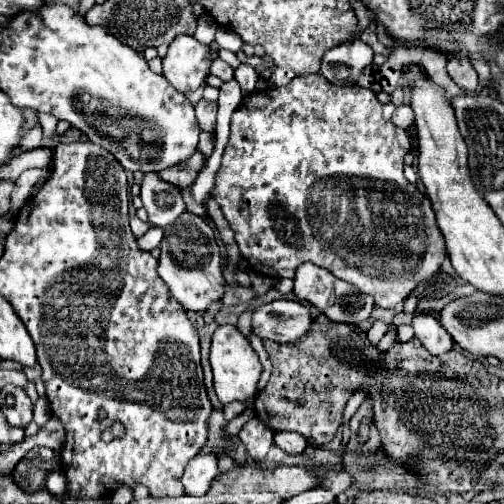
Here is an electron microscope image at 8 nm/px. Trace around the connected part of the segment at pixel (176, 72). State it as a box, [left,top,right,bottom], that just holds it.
[162,34,212,92]

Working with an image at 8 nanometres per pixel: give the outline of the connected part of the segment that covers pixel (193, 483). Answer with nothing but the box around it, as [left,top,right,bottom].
[182,454,218,496]

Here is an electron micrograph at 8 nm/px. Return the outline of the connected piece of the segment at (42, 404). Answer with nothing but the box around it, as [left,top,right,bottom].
[34,396,50,426]

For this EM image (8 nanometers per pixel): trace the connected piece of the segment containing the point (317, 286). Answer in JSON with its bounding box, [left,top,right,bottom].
[294,264,374,324]

